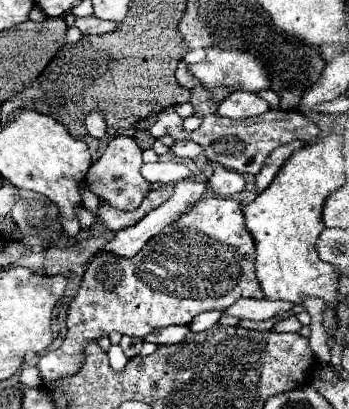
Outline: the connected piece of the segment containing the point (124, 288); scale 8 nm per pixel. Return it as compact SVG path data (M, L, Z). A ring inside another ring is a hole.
M208 196L196 202L194 208L182 214L176 224L168 226L168 230L162 230L160 234L156 234L156 238L150 238L136 254L136 258L120 258L114 254L94 256L88 262L78 294L68 308L68 334L62 346L54 352L46 352L38 362L42 382L52 384L60 378L76 374L80 364L84 362L86 344L98 342L110 332L144 338L156 328L172 324L188 326L196 314L208 310L226 310L240 298L262 298L264 292L260 290L260 282L256 282L254 254L256 248L252 242L252 234L248 234L244 226L240 204L232 198Z

